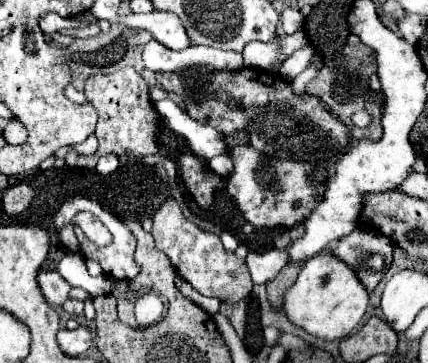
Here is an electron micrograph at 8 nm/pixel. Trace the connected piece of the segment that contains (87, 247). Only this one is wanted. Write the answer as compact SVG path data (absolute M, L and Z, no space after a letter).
M110 213L102 217L102 223L112 233L112 243L106 247L92 243L88 237L82 237L82 229L74 225L74 233L80 241L80 251L84 259L96 259L106 275L112 275L116 279L134 279L138 275L138 265L134 263L136 237L118 217Z

